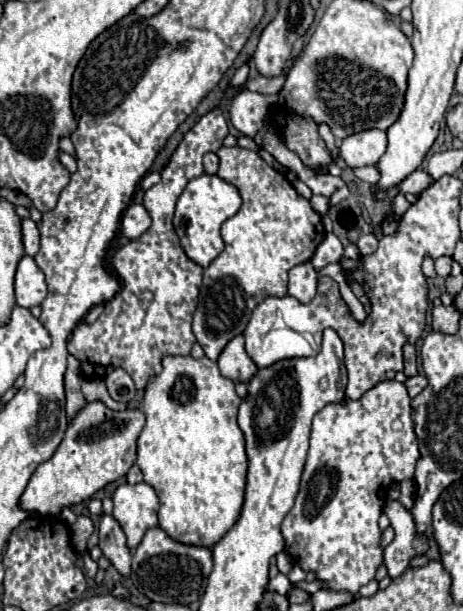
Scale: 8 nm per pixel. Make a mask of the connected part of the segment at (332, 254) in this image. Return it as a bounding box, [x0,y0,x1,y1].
[311,233,344,271]

